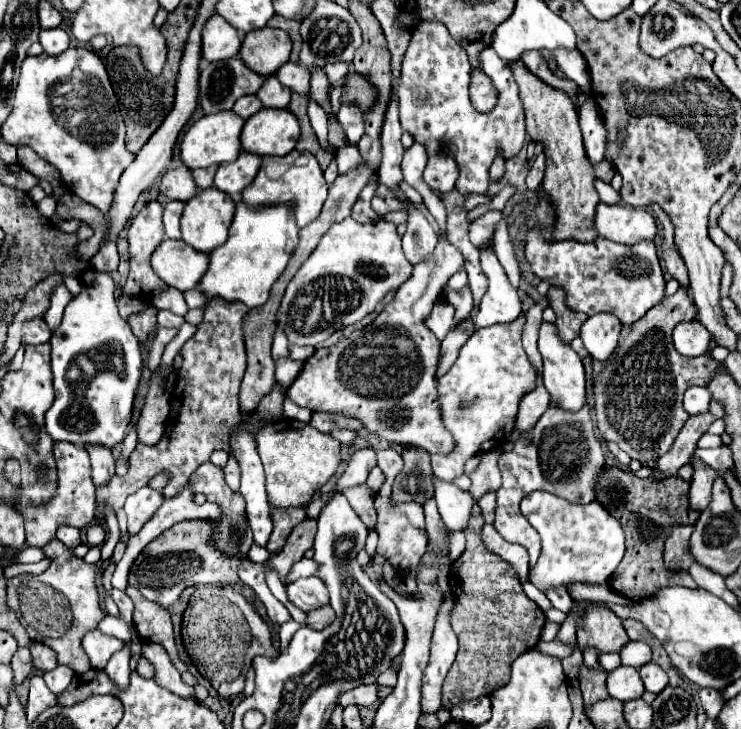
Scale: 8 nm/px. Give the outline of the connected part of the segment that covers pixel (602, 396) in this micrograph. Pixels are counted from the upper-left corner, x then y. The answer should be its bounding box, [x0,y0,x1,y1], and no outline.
[594,289,712,461]

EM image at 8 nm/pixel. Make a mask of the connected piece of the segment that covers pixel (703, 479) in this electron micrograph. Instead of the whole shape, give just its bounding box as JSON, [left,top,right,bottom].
[690,461,716,513]

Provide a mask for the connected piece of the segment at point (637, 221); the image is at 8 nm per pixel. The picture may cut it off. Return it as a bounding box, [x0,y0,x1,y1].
[592,203,658,245]

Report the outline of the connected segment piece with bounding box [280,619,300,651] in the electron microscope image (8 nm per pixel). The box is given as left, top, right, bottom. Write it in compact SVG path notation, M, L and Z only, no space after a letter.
M290 619L288 623L284 623L284 625L280 627L280 651L286 651L286 649L288 649L290 639L292 639L292 635L294 635L298 629L300 629L300 625L298 625L294 619Z

